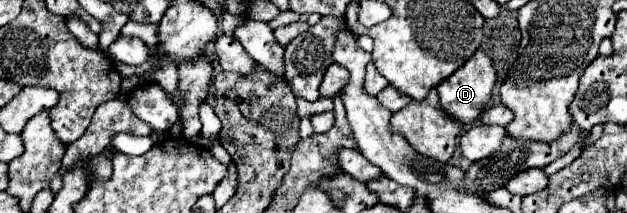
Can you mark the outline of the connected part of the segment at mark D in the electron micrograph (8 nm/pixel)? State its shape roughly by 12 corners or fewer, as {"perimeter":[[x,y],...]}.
{"perimeter":[[477,51],[437,87],[451,119],[471,125],[487,109],[495,69]]}

